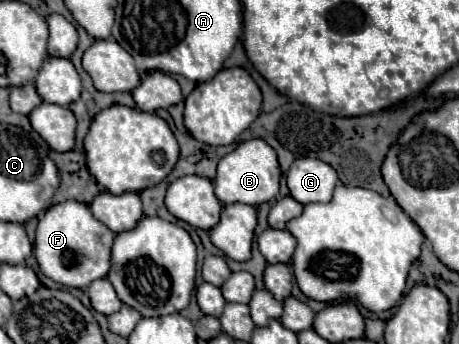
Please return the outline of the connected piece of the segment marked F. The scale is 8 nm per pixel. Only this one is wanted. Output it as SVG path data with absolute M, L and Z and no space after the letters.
M63 201L49 207L39 219L35 231L35 257L41 271L65 287L85 289L91 281L103 279L109 273L109 257L115 233L97 221L85 203Z

